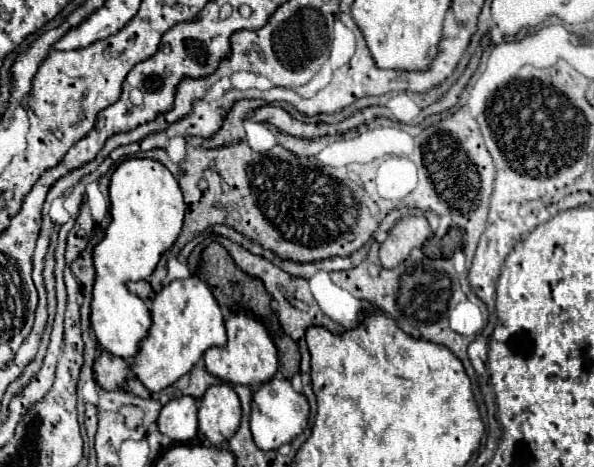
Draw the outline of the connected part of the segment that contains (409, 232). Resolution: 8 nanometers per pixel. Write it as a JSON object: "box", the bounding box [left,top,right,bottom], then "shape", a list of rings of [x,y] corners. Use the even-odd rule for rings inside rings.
{"box":[381,215,431,269],"shape":[[[403,215],[387,233],[387,239],[381,243],[381,265],[387,269],[397,267],[409,257],[413,247],[421,247],[429,237],[431,227],[423,215]]]}

